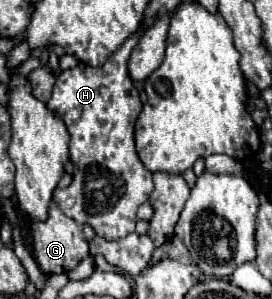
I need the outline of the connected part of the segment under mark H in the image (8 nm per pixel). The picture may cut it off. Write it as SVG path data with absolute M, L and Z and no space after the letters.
M143 31L133 33L101 67L91 67L91 65L77 65L73 69L61 71L55 87L53 87L53 95L47 101L47 107L51 111L55 111L67 131L69 131L69 153L71 153L71 163L75 167L73 171L73 183L67 189L57 189L53 193L53 201L59 205L59 209L75 219L77 223L87 223L95 229L95 233L99 237L105 239L121 239L129 233L135 231L135 223L137 223L137 207L143 205L149 199L149 193L153 191L153 173L143 167L137 151L135 151L135 141L133 141L133 133L135 133L135 119L139 117L141 111L141 101L139 101L139 93L133 87L133 81L127 75L127 59L131 49L137 45L139 37L143 35Z

